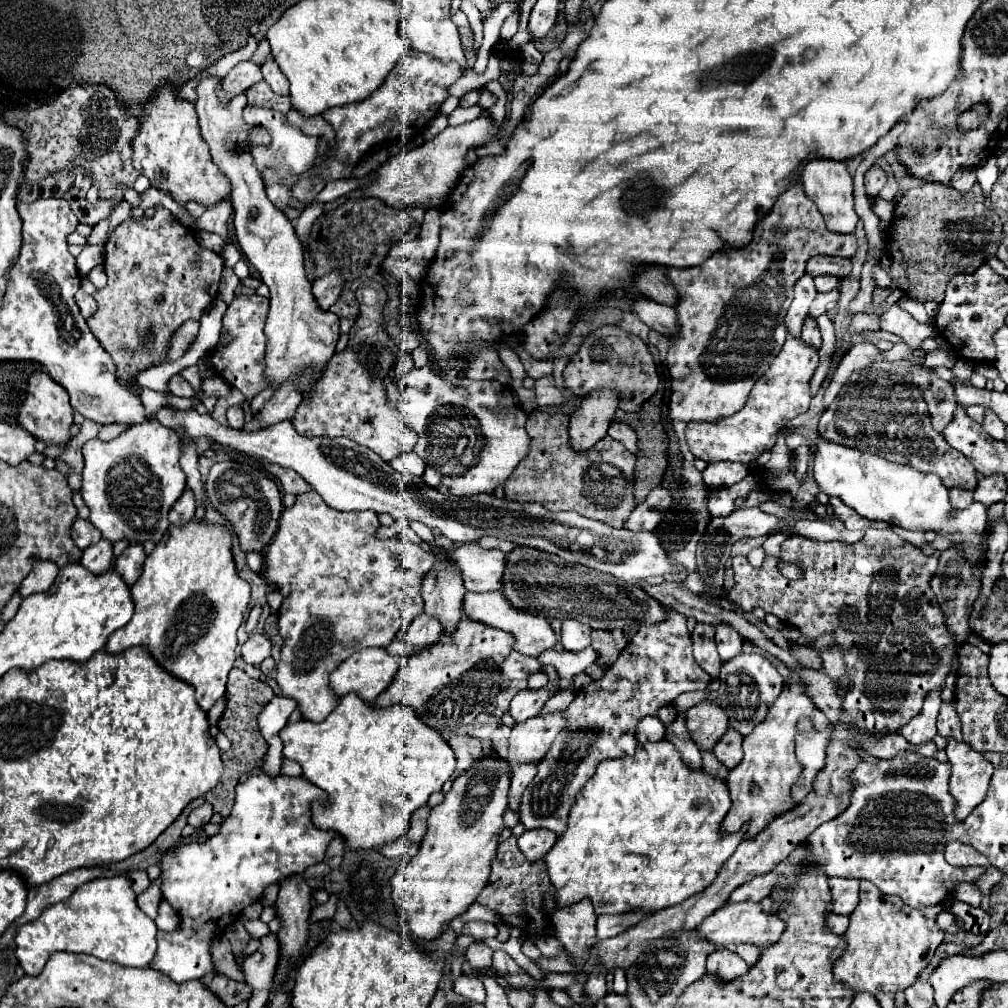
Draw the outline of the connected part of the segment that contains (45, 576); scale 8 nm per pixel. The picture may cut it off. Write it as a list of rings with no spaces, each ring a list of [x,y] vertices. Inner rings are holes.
[[[38,563],[36,567],[34,567],[34,571],[26,577],[26,581],[22,583],[22,587],[20,587],[20,597],[22,599],[26,599],[26,597],[30,597],[32,593],[40,593],[40,591],[46,591],[46,589],[50,589],[50,585],[52,585],[52,581],[56,579],[56,565],[52,563]]]

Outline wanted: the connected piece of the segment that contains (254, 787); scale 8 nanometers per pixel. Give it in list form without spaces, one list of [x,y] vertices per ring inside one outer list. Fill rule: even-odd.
[[[252,773],[246,781],[240,781],[236,785],[234,807],[230,815],[222,821],[222,827],[214,837],[208,837],[204,843],[180,841],[174,847],[170,847],[166,855],[160,859],[160,869],[162,869],[160,889],[164,899],[176,909],[182,921],[180,927],[172,933],[158,931],[158,949],[154,961],[150,963],[150,969],[168,975],[176,983],[210,977],[214,971],[208,953],[212,937],[224,931],[244,911],[244,907],[256,903],[268,885],[278,883],[280,879],[292,873],[302,873],[310,865],[324,861],[324,851],[328,843],[334,839],[334,833],[316,829],[310,819],[312,801],[324,801],[324,797],[326,795],[316,785],[308,783],[302,777],[294,779],[294,777],[280,775],[272,779],[268,775]]]

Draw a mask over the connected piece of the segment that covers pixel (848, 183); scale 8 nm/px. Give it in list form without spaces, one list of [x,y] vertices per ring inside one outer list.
[[[814,159],[802,171],[802,185],[808,195],[822,213],[826,227],[832,233],[854,233],[858,215],[854,211],[854,195],[852,195],[852,175],[846,169],[844,161],[828,161],[828,159]]]

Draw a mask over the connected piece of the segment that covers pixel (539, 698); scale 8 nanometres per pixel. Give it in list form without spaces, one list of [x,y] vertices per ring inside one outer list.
[[[544,687],[544,689],[538,689],[538,691],[530,691],[530,689],[524,689],[524,691],[518,691],[516,697],[512,699],[510,703],[510,717],[514,719],[514,723],[520,723],[520,721],[526,721],[530,717],[536,717],[538,711],[542,709],[542,705],[552,697],[556,695],[560,689],[554,689],[554,687]]]

